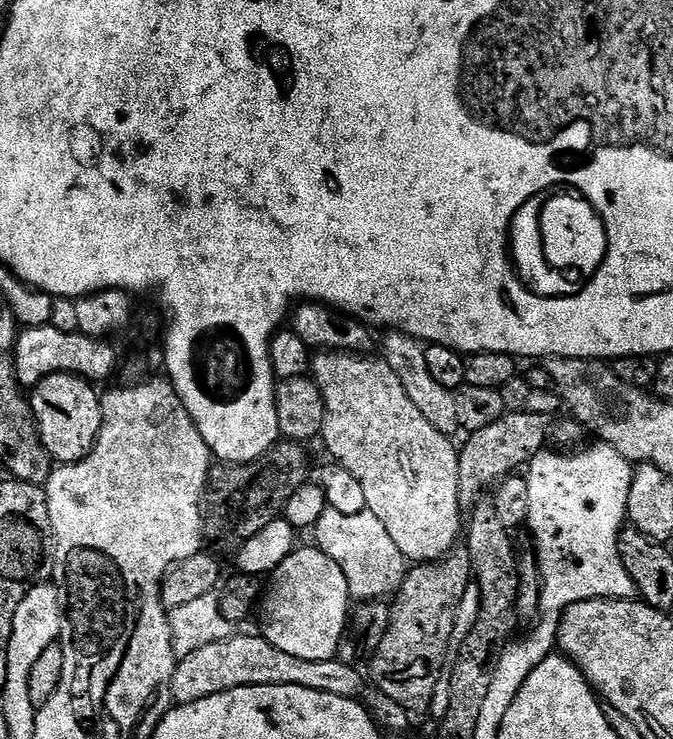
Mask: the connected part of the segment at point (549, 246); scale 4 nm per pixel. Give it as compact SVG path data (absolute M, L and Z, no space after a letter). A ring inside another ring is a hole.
M550 190L544 191L540 199L537 223L547 265L563 275L572 287L584 282L584 278L594 278L602 271L602 265L609 264L610 257L610 228L602 208L584 198L558 198Z

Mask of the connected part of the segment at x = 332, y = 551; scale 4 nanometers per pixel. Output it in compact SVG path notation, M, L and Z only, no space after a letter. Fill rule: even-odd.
M328 506L321 520L314 527L315 547L321 548L346 574L348 591L357 601L379 601L393 595L404 580L406 561L404 555L394 546L394 538L386 526L367 510L356 513L342 513Z

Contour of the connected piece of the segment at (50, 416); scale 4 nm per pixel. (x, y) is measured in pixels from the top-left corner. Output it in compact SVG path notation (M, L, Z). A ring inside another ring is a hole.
M59 372L53 376L48 376L35 385L37 388L30 392L32 401L32 413L36 419L36 425L40 427L40 437L46 446L48 453L52 455L53 461L61 465L77 464L79 460L87 458L102 426L102 410L100 409L99 391L95 392L93 385L89 381L83 380L81 376L73 376L71 372Z

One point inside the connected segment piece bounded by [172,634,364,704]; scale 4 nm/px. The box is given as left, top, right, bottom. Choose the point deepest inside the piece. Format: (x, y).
(241, 660)

